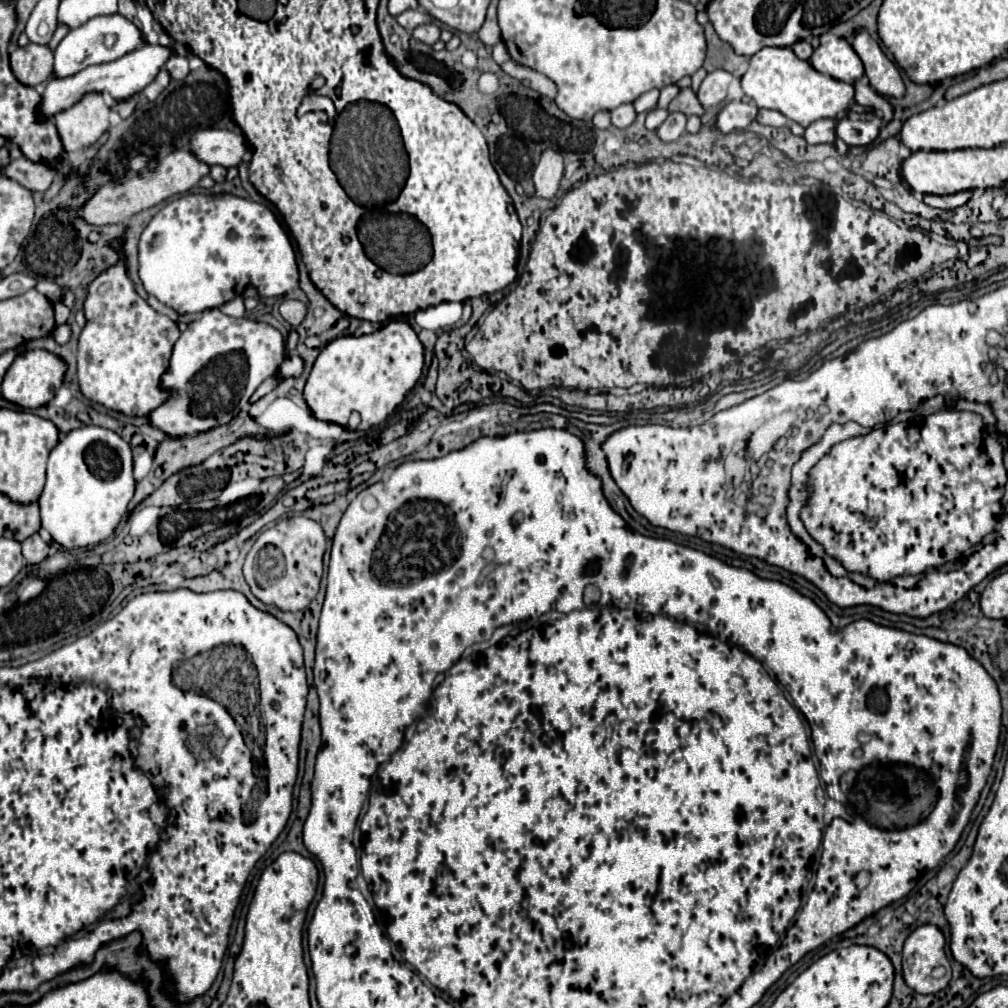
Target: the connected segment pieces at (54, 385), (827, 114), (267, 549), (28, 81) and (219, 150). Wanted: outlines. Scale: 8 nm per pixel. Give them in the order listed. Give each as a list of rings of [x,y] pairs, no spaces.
[[[28,350],[18,354],[18,358],[8,368],[2,382],[2,396],[22,408],[40,408],[54,398],[54,392],[62,386],[66,376],[66,362],[48,350]]]
[[[762,48],[760,52],[756,52],[752,58],[750,58],[750,64],[748,64],[748,70],[746,74],[742,76],[742,90],[746,96],[750,96],[758,108],[770,108],[770,110],[778,110],[782,112],[786,118],[798,122],[800,126],[808,126],[820,118],[836,118],[838,112],[846,110],[848,104],[852,102],[854,98],[854,86],[852,84],[846,84],[846,82],[840,82],[840,80],[834,80],[830,76],[824,76],[820,72],[816,72],[806,60],[800,60],[790,48]]]
[[[306,516],[280,520],[276,526],[264,530],[254,542],[244,562],[244,578],[260,602],[276,604],[280,610],[290,612],[304,610],[318,592],[324,550],[326,536],[318,522]]]
[[[28,44],[24,48],[16,48],[10,54],[10,66],[14,76],[24,86],[36,86],[48,76],[52,76],[54,54],[50,46],[42,44]]]
[[[206,128],[192,134],[190,152],[204,164],[220,164],[224,168],[238,166],[244,152],[248,150],[242,134],[234,134],[230,130]]]

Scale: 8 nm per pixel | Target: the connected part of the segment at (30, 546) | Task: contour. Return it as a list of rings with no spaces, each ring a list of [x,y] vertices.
[[[36,532],[28,540],[22,542],[22,554],[28,564],[38,564],[48,556],[48,542],[42,540],[42,536]]]

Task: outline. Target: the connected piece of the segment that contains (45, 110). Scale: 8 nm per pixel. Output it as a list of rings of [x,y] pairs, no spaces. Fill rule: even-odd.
[[[142,44],[140,48],[128,52],[126,56],[122,56],[122,58],[118,58],[114,62],[88,66],[82,72],[78,72],[74,76],[68,76],[68,78],[54,78],[54,80],[50,80],[50,84],[42,92],[40,116],[42,118],[50,118],[50,116],[58,114],[60,110],[70,108],[72,104],[76,104],[88,92],[110,92],[112,98],[116,98],[116,100],[130,98],[132,94],[140,92],[144,86],[148,86],[156,78],[156,74],[160,72],[160,68],[166,64],[168,58],[170,58],[170,50],[168,48]]]

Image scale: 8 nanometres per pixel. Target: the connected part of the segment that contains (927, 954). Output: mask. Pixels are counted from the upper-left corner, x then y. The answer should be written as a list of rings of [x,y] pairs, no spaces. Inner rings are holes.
[[[922,924],[904,942],[902,972],[906,984],[918,994],[934,994],[948,986],[950,964],[944,954],[944,934],[934,924]],[[944,966],[946,974],[934,978],[932,970]]]

